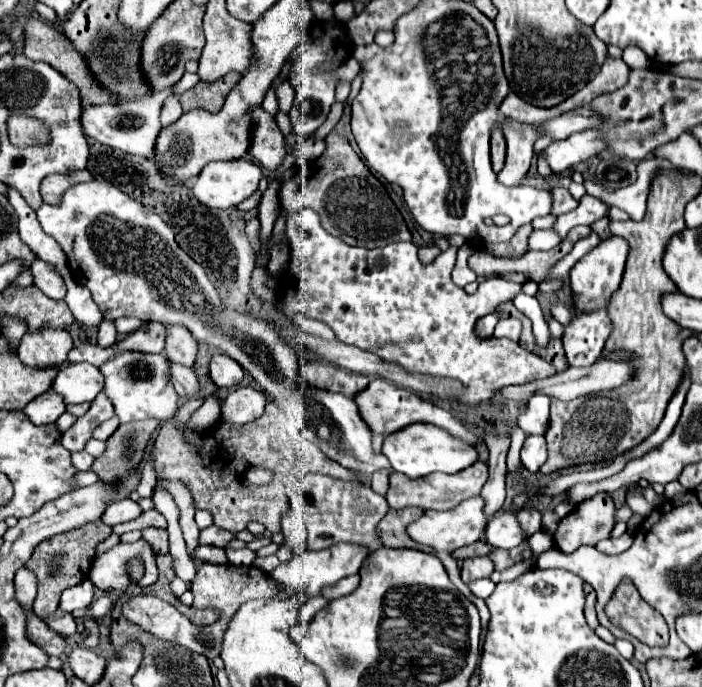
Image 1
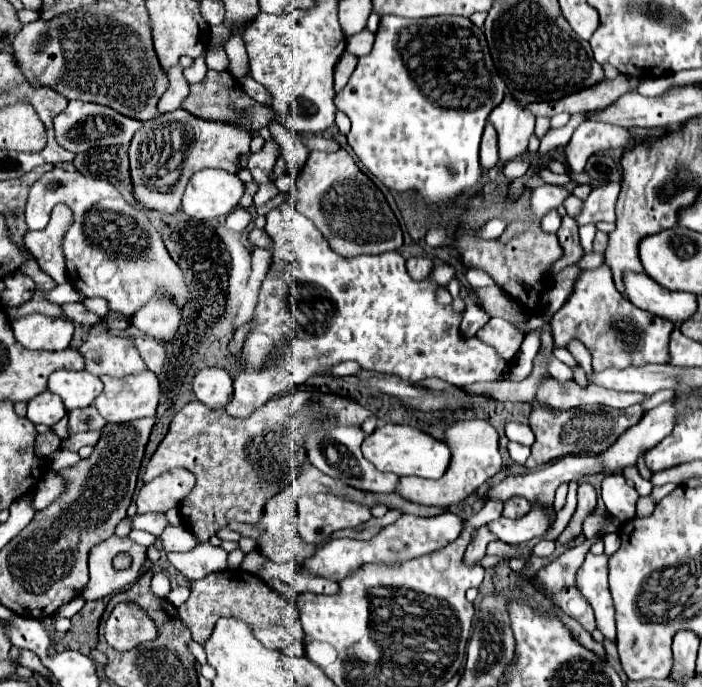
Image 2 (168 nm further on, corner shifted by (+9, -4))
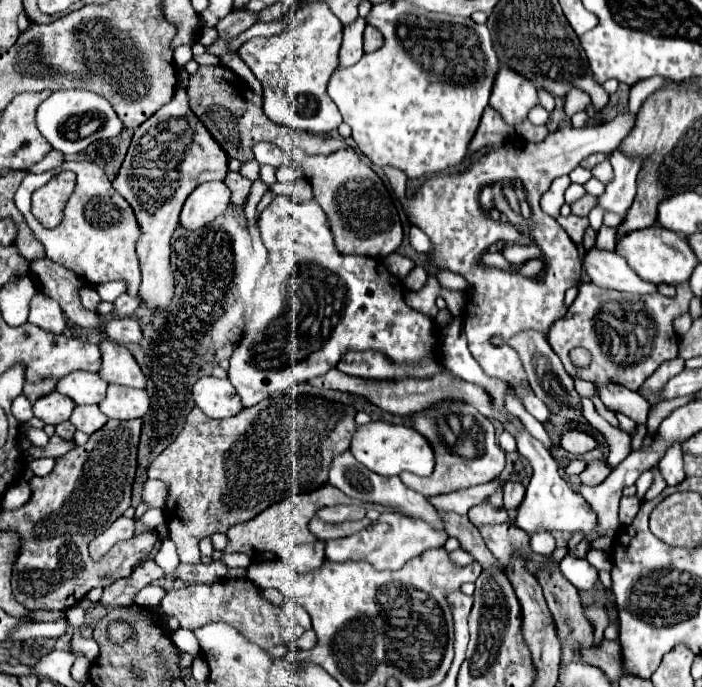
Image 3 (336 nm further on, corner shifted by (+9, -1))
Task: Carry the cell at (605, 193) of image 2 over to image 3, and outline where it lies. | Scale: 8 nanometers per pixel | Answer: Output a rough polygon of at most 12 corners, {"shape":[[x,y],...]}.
{"shape":[[615,150],[613,180],[597,198],[609,212],[625,214],[635,198],[641,158]]}

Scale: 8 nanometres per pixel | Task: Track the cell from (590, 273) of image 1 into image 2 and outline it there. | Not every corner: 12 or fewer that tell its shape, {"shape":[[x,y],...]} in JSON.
{"shape":[[611,269],[581,271],[551,317],[593,371],[669,363],[673,325],[629,303]]}

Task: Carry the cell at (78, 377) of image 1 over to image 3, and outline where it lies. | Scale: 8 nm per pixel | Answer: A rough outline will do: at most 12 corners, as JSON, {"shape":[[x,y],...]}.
{"shape":[[75,370],[55,390],[75,404],[99,404],[107,382],[95,372]]}

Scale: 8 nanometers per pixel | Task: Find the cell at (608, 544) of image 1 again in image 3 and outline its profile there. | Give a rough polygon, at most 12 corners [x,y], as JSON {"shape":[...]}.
{"shape":[[561,560],[561,572],[577,590],[597,590],[597,568],[587,560]]}

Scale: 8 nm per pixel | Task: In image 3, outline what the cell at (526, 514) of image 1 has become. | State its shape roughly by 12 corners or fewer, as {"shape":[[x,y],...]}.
{"shape":[[507,482],[503,500],[515,510],[525,496],[521,482]]}

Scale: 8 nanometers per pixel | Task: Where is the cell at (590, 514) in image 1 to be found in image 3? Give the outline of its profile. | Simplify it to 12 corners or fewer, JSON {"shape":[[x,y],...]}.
{"shape":[[595,460],[579,474],[581,484],[595,486],[609,476],[605,460]]}

